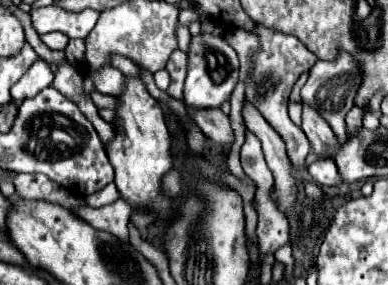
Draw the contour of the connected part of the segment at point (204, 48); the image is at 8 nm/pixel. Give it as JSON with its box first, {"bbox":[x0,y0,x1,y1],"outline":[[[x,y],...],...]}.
{"bbox":[185,34,239,110],"outline":[[[199,34],[191,38],[191,52],[189,52],[189,72],[185,80],[185,104],[195,110],[207,108],[221,108],[223,102],[229,100],[235,84],[239,80],[239,60],[235,50],[219,36],[213,34]]]}

